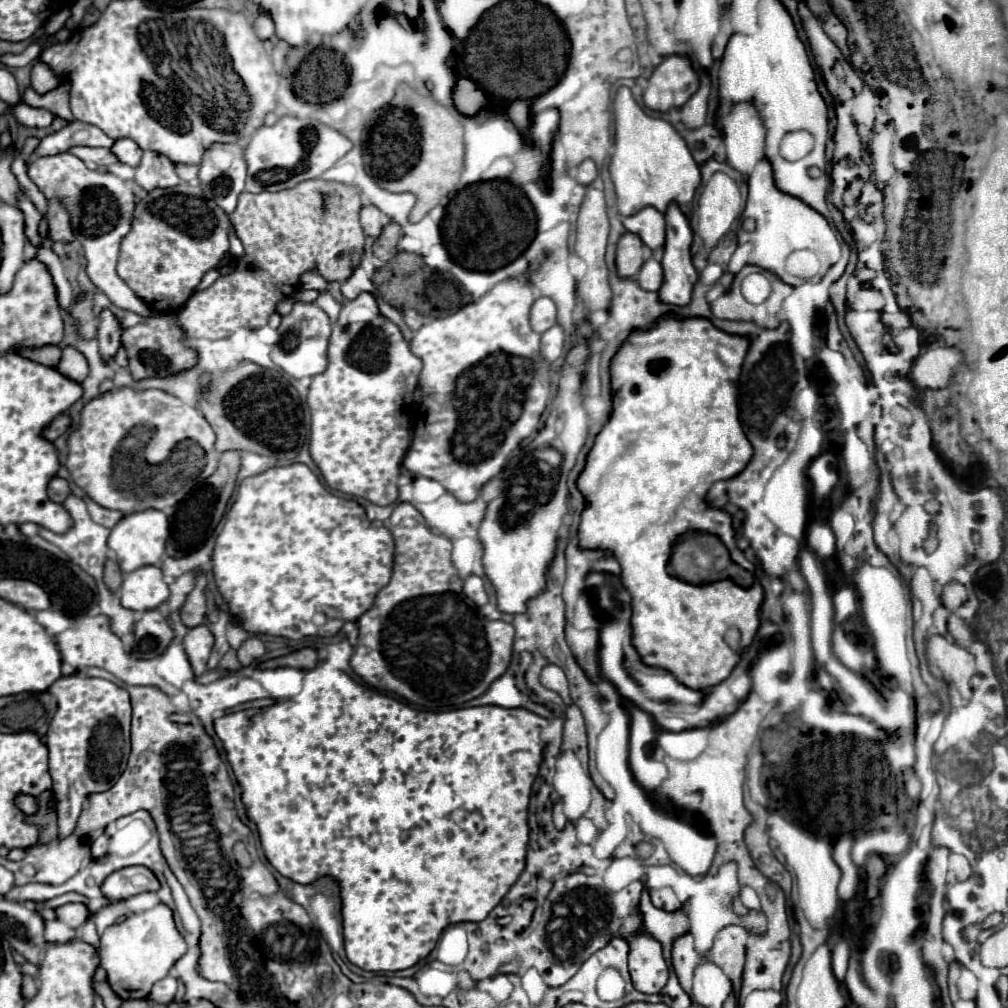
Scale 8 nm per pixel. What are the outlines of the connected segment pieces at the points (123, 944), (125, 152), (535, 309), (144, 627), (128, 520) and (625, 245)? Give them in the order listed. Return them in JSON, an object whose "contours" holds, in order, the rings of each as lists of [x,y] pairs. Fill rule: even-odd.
{"contours":[[[[158,903],[154,909],[138,913],[138,915],[130,915],[126,921],[122,923],[114,923],[110,925],[102,939],[100,939],[100,963],[108,973],[108,983],[112,987],[112,991],[120,997],[120,999],[146,999],[152,985],[160,979],[164,979],[168,975],[168,969],[176,963],[176,959],[180,959],[186,953],[186,943],[182,939],[182,935],[178,933],[174,919],[172,919],[172,911],[168,909],[168,905]]],[[[116,139],[114,145],[110,147],[110,151],[126,165],[136,167],[142,159],[142,149],[132,141],[132,139]]],[[[540,297],[534,301],[530,311],[530,325],[536,333],[548,331],[548,327],[556,325],[556,305],[548,297]]],[[[146,611],[134,625],[134,649],[136,659],[152,659],[166,651],[172,641],[172,629],[160,611]]],[[[142,511],[126,515],[110,533],[108,547],[116,553],[120,571],[132,573],[144,565],[158,565],[164,557],[164,543],[168,537],[168,519],[162,511]]],[[[624,233],[618,241],[618,249],[616,249],[616,269],[618,269],[618,277],[622,279],[632,279],[640,267],[644,263],[642,257],[642,241],[638,235],[632,233]]]]}

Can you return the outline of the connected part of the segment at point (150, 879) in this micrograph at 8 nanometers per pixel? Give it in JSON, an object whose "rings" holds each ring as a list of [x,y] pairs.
{"rings":[[[124,867],[104,881],[104,895],[112,901],[120,901],[144,891],[158,891],[158,887],[156,877],[146,867]]]}

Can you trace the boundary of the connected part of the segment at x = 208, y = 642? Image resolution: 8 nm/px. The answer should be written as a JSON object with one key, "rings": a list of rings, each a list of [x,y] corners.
{"rings":[[[200,625],[200,627],[194,627],[194,629],[188,629],[182,645],[184,645],[184,651],[188,655],[188,661],[192,665],[192,671],[196,677],[200,677],[204,671],[206,671],[206,661],[210,657],[210,649],[212,649],[212,635],[208,631],[206,625]]]}

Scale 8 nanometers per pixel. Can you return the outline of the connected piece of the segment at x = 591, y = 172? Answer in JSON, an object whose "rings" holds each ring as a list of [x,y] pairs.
{"rings":[[[592,159],[582,161],[582,163],[576,167],[576,173],[574,173],[576,181],[582,183],[582,185],[590,185],[590,183],[596,179],[596,175],[598,175],[598,171],[596,171],[596,165],[594,165]]]}

